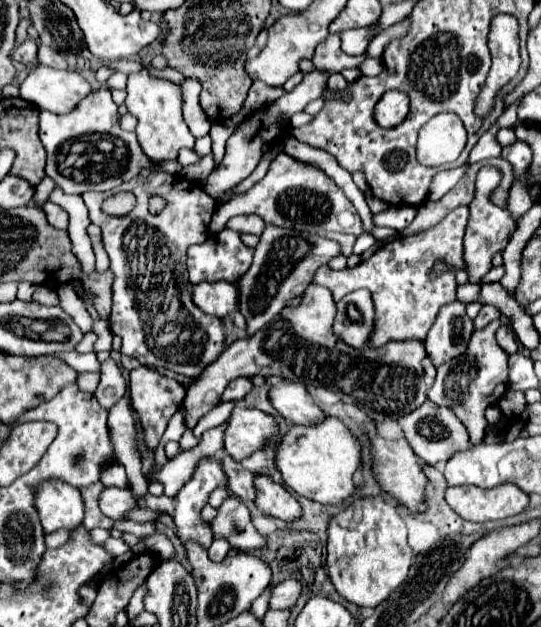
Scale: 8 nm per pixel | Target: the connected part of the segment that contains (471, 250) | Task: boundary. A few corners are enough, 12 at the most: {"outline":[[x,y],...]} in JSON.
{"outline":[[494,166],[476,176],[464,260],[472,284],[492,268],[514,218],[490,202],[502,180]]}

